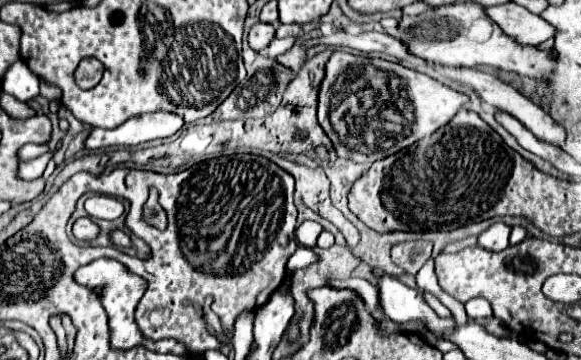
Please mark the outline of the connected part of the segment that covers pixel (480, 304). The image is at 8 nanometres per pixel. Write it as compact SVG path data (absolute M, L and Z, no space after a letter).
M471 299L465 303L465 311L469 317L479 319L479 317L491 317L491 305L485 299Z

